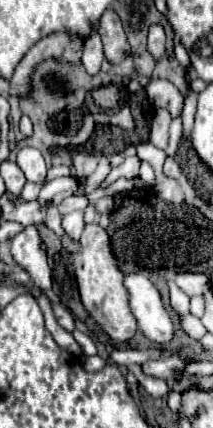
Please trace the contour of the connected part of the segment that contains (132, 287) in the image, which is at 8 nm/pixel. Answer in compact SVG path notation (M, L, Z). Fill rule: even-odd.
M125 273L123 285L129 293L129 305L137 319L137 327L153 343L169 343L173 323L161 303L161 297L145 273Z

